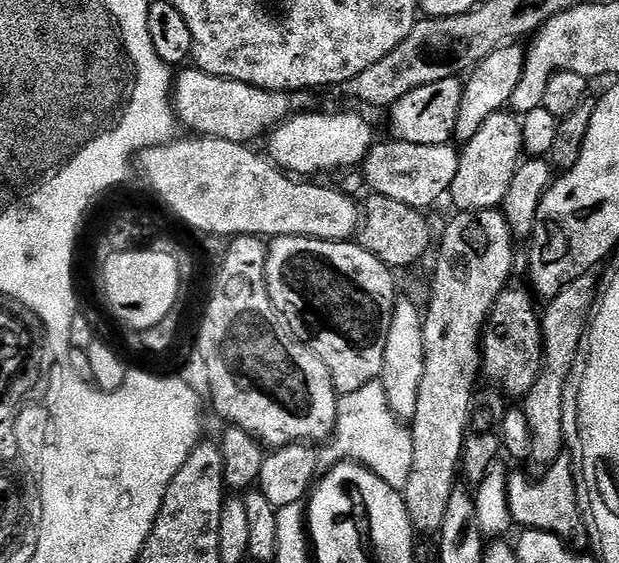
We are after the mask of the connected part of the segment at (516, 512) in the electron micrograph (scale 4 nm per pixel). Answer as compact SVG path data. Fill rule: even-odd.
M560 455L542 473L543 478L540 481L534 481L523 473L512 472L508 476L508 505L512 522L518 527L520 525L520 530L551 533L562 539L581 536L583 527L585 531L585 518L575 490L571 457Z

